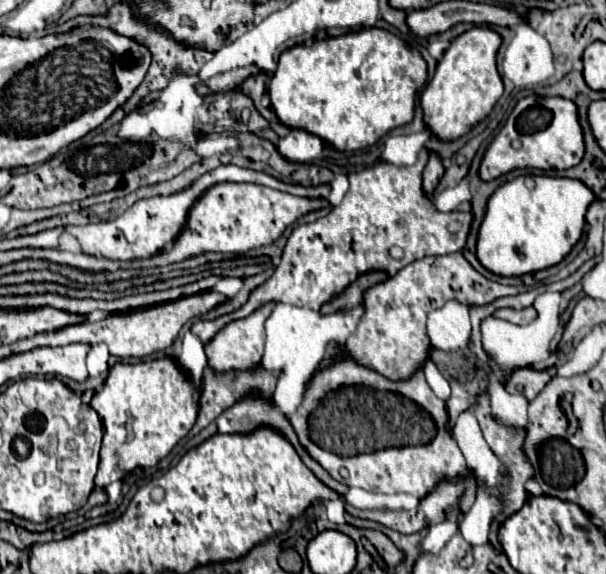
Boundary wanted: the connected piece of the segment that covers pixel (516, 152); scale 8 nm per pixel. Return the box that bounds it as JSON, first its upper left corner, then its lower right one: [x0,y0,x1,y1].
[479,96,585,182]

